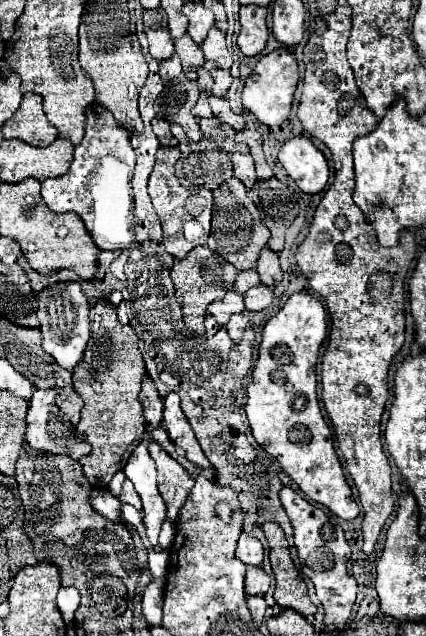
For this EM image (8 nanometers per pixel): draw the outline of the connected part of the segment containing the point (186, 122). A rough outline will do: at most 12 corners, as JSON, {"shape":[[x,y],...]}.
{"shape":[[167,81],[155,101],[157,117],[181,125],[191,141],[203,137],[191,109],[195,81]]}

